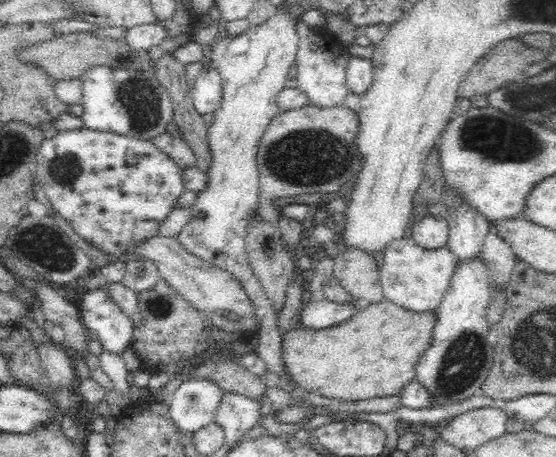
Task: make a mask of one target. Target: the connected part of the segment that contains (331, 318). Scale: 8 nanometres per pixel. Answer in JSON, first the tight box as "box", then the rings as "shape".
{"box":[297,300,360,330],"shape":[[[310,300],[299,310],[297,323],[316,330],[332,327],[348,321],[360,307],[357,301]]]}

